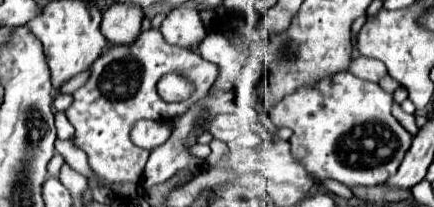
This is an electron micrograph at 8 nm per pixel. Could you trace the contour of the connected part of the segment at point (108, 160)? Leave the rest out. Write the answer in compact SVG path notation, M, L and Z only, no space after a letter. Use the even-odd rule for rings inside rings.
M158 30L142 32L130 46L110 46L94 62L90 80L78 92L74 92L74 102L66 110L66 116L76 130L72 144L86 152L92 178L100 180L98 186L112 188L114 184L142 180L148 152L130 142L132 122L138 118L172 120L184 114L184 110L208 94L218 75L219 67L216 64L191 50L170 46ZM170 72L180 72L192 80L195 85L192 98L184 102L166 102L160 98L156 84Z

